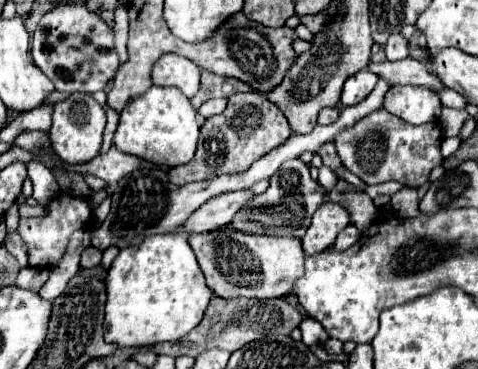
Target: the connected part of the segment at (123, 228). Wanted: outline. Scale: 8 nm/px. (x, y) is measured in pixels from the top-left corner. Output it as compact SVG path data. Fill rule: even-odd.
M379 80L375 90L363 102L359 102L357 106L341 106L337 122L327 124L327 126L317 124L309 134L303 134L303 136L291 134L291 138L287 138L281 146L273 148L269 154L265 154L257 162L253 162L249 166L249 170L243 170L243 172L237 172L237 174L221 174L217 178L207 178L207 180L201 180L201 182L191 182L191 184L185 184L185 186L175 186L173 182L169 182L169 176L167 176L165 168L161 168L157 164L145 162L141 168L137 168L135 172L131 172L131 174L127 174L125 178L119 180L117 190L111 194L111 202L113 202L111 204L111 212L105 218L105 222L91 232L91 236L93 236L91 244L97 246L99 250L105 250L109 246L127 248L127 246L139 246L147 236L153 236L153 234L179 232L183 228L183 222L201 204L205 204L209 198L219 196L223 192L243 190L243 188L253 186L259 180L267 180L267 178L271 178L279 170L279 166L283 162L299 158L307 150L309 152L317 152L323 144L333 142L335 136L341 130L347 130L349 126L357 124L361 118L369 116L373 110L379 110L383 106L383 96L387 94L389 88L391 88L391 84L387 80Z

